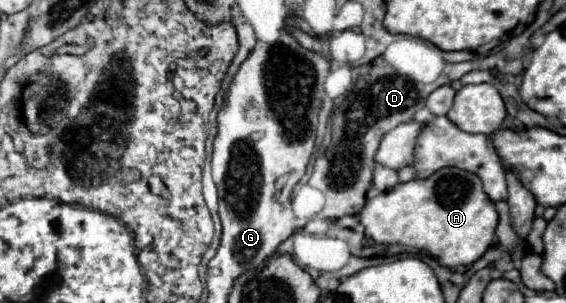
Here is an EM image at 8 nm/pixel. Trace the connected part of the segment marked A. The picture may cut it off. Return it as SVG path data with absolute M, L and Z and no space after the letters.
M440 168L440 172L432 174L430 178L414 178L410 182L402 182L396 188L368 200L360 212L360 224L364 226L366 236L376 244L400 244L408 254L434 256L442 266L454 270L456 266L470 266L494 244L498 212L494 202L482 190L482 180L474 172L460 168Z

